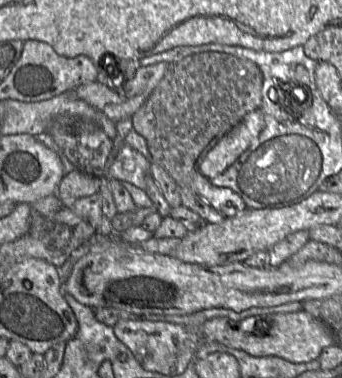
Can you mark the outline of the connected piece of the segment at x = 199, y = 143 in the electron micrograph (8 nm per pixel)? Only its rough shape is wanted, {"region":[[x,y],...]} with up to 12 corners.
{"region":[[222,52],[170,63],[132,129],[181,205],[225,217],[194,175],[261,108],[263,73]]}

